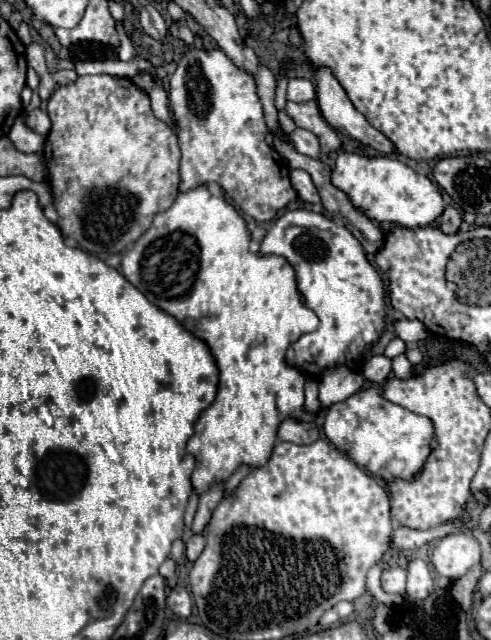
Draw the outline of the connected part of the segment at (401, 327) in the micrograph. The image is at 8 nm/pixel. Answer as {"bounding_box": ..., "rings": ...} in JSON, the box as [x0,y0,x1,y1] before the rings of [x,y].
{"bounding_box":[394,320,428,342],"rings":[[[398,320],[394,328],[396,328],[396,336],[402,338],[404,342],[420,342],[428,338],[426,326],[418,320]]]}

